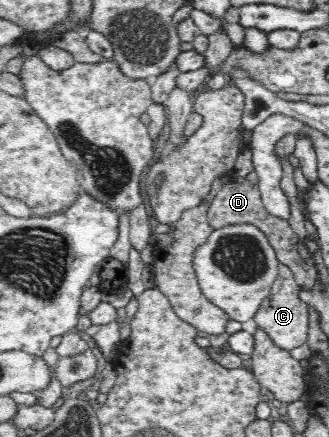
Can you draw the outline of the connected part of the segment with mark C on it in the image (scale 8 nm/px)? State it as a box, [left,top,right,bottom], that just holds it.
[252,263,308,351]

